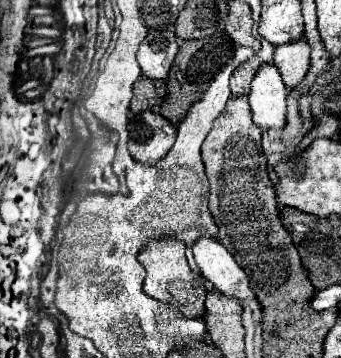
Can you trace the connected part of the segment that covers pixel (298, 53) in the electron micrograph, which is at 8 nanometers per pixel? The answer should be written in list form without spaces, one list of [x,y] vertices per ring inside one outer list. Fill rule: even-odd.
[[[294,41],[290,45],[280,45],[274,51],[274,65],[282,75],[288,89],[294,89],[306,77],[310,69],[310,47],[306,41]]]

